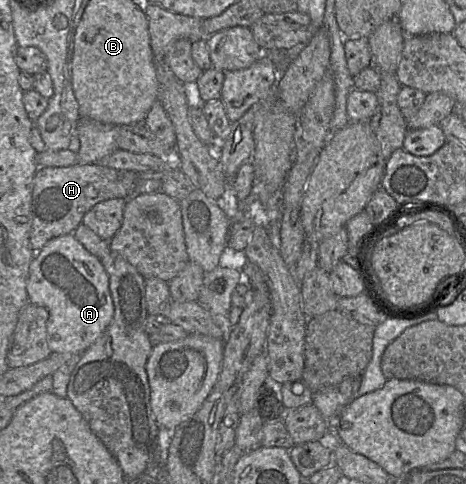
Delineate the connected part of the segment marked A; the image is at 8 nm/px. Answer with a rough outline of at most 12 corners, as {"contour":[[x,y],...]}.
{"contour":[[74,234],[32,260],[52,353],[81,355],[110,325],[101,260]]}

